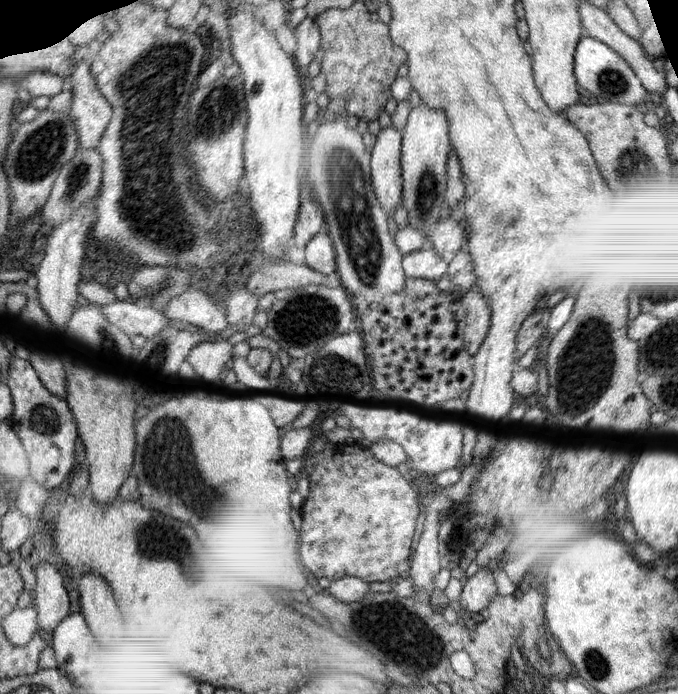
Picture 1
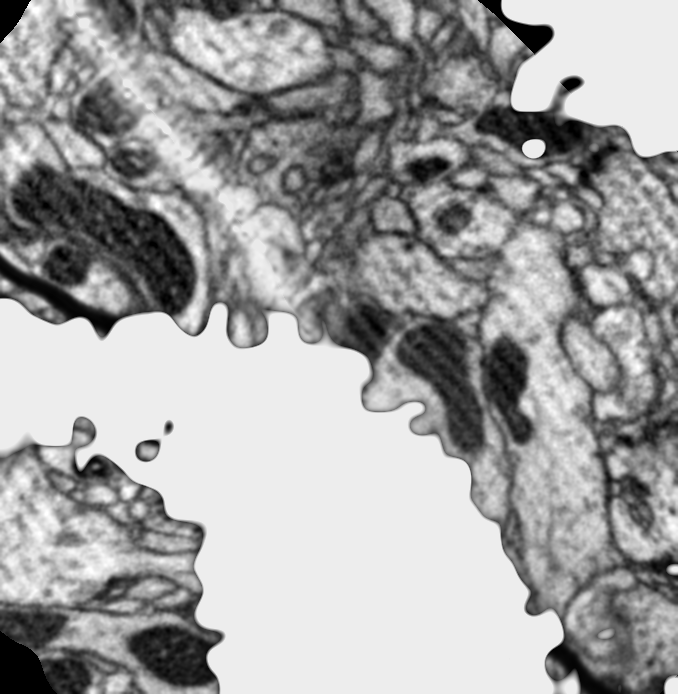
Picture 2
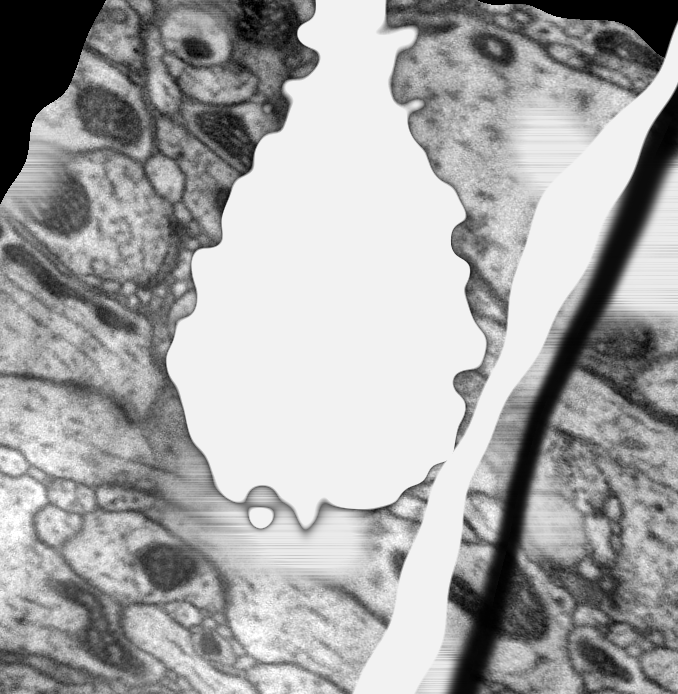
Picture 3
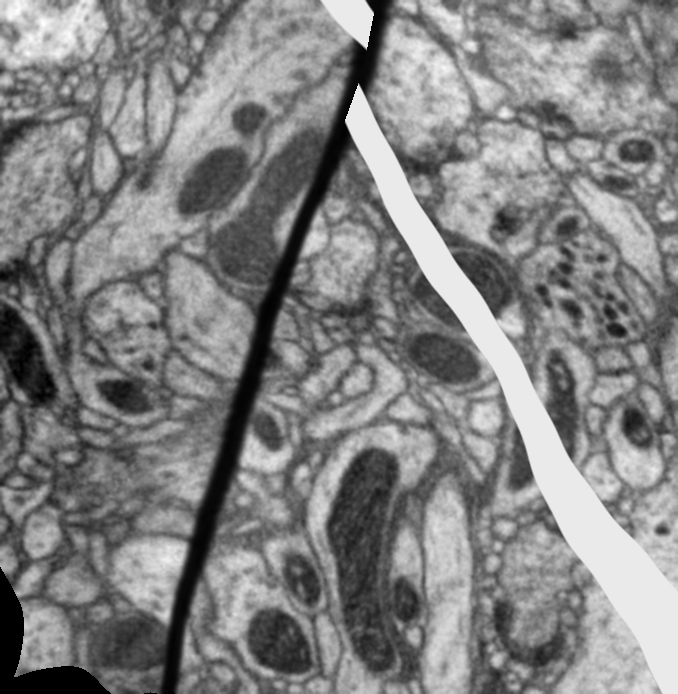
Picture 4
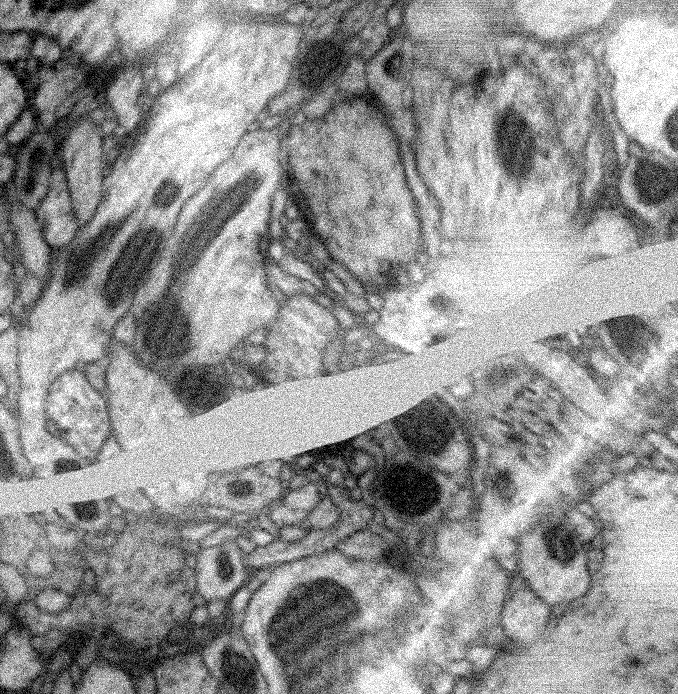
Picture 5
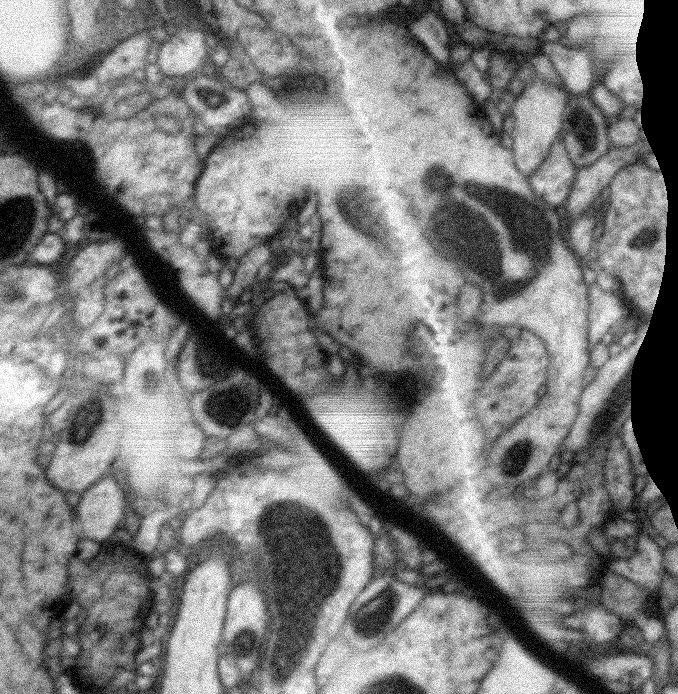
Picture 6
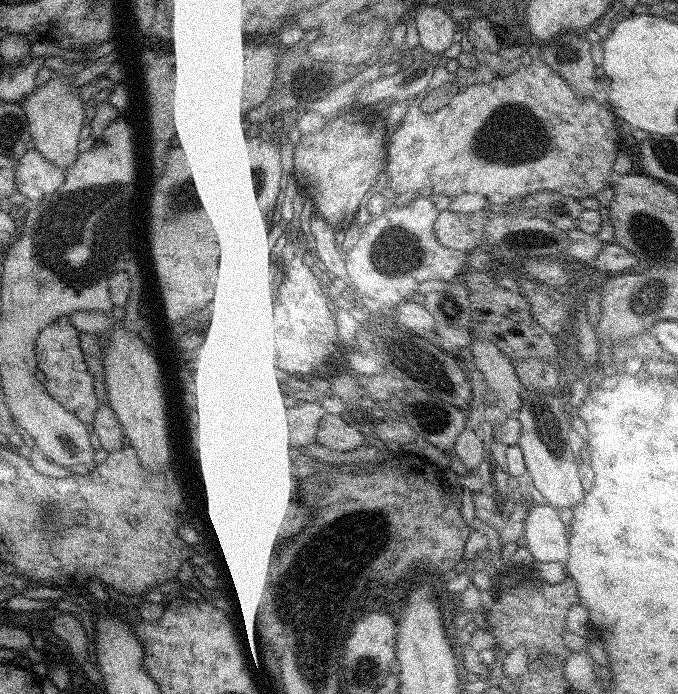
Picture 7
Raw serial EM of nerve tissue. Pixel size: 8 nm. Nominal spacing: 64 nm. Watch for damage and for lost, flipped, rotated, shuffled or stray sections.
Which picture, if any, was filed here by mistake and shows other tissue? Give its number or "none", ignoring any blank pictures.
3

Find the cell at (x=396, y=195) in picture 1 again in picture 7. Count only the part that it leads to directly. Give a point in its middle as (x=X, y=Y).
(x=544, y=529)

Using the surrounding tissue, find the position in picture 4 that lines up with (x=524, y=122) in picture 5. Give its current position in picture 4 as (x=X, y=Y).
(x=621, y=57)

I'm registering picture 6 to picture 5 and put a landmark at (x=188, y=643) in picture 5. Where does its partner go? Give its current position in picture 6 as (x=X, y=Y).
(x=441, y=587)

